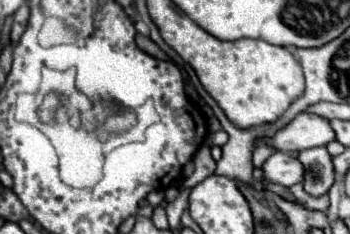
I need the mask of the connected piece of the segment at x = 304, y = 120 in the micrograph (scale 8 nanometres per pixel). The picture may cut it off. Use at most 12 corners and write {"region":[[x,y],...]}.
{"region":[[300,113],[256,143],[284,153],[334,139],[328,119]]}

